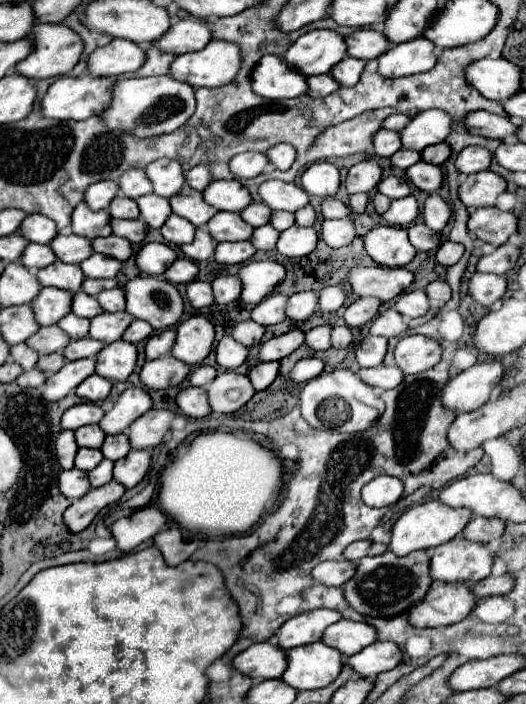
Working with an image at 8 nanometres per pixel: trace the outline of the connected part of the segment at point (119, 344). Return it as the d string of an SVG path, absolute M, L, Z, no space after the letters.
M123 339L103 347L97 355L97 375L109 381L125 381L137 363L137 347Z

